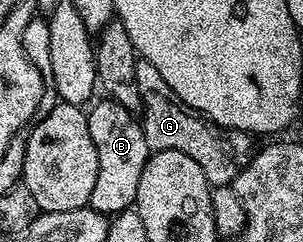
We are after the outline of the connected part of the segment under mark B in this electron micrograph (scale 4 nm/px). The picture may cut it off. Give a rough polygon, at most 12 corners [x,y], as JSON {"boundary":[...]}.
{"boundary":[[89,106],[98,170],[89,208],[134,205],[152,150],[135,114]]}

